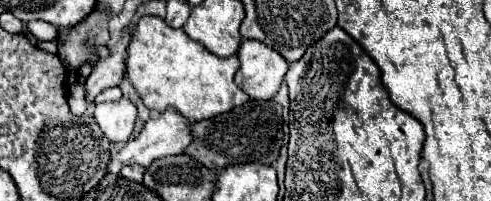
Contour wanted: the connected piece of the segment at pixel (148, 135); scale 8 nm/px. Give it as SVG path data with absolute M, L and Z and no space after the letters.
M173 110L169 112L161 112L157 116L153 116L151 120L145 122L145 128L141 130L141 134L133 140L127 142L127 146L123 150L119 150L111 162L109 162L109 174L119 174L121 166L125 164L139 164L139 166L149 166L151 160L157 160L157 158L163 158L163 156L173 156L173 154L179 154L183 152L183 148L191 142L191 128L189 128L189 122L183 120L183 116L177 116Z

